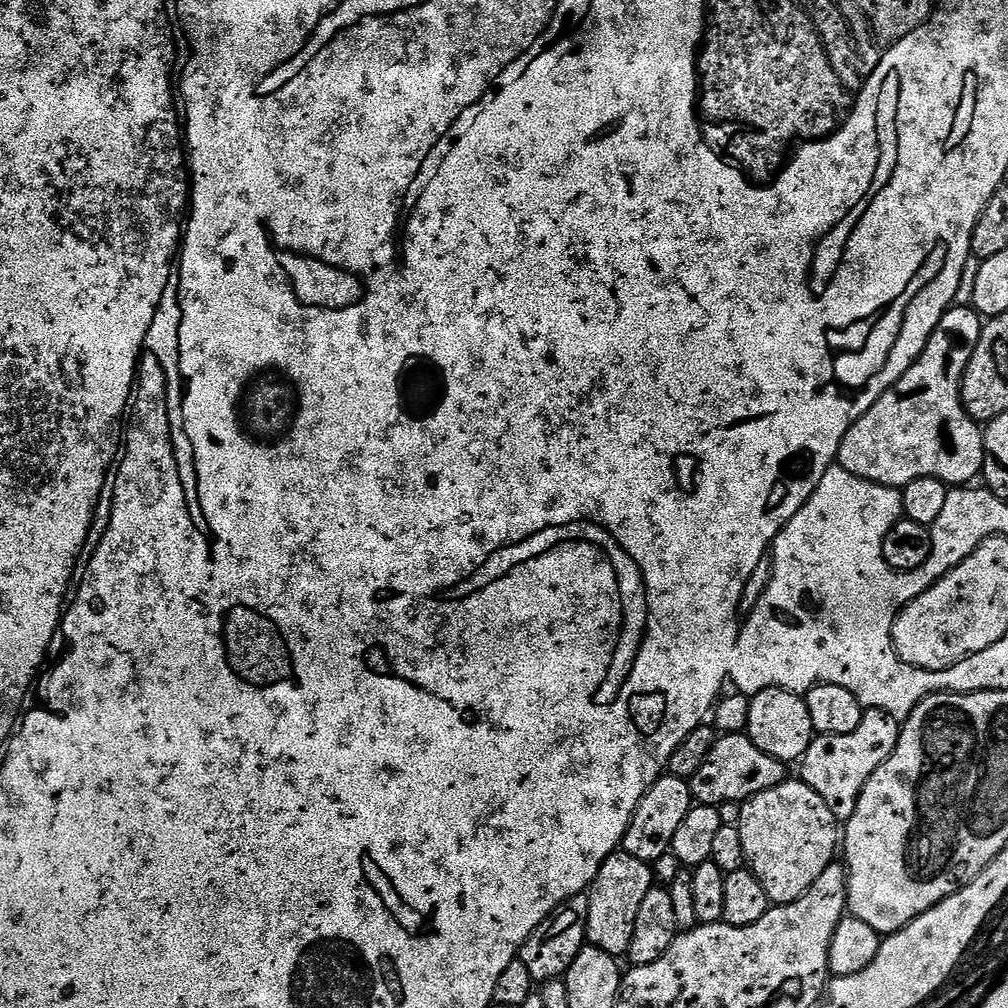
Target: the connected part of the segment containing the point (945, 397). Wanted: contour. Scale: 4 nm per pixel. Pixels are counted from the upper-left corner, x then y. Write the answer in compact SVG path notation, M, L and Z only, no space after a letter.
M953 306L948 311L942 314L942 318L938 322L938 326L930 334L930 338L926 342L926 346L922 350L922 354L911 366L902 374L902 378L898 378L898 382L887 388L878 399L874 402L874 406L870 406L870 410L866 410L866 414L862 414L862 418L858 418L858 422L854 422L854 426L850 426L850 430L846 434L846 438L842 438L840 443L840 454L838 457L839 467L850 470L850 474L854 474L863 480L869 480L875 484L882 486L890 486L891 488L898 488L903 490L910 482L914 482L918 478L926 478L933 476L938 478L944 484L949 486L968 486L973 483L972 480L981 475L984 466L984 434L981 425L969 416L968 411L964 408L964 403L960 397L960 387L962 386L962 378L966 366L970 362L970 358L974 354L974 346L978 346L978 338L980 337L980 330L982 327L982 317L975 308L957 307Z

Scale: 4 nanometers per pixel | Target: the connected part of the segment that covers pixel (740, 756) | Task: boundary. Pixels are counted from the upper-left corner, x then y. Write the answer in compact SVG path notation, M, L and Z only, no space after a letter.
M724 734L706 754L706 762L690 777L692 798L696 804L719 806L725 802L743 802L752 796L762 794L789 779L785 761L774 758L758 746L746 734Z

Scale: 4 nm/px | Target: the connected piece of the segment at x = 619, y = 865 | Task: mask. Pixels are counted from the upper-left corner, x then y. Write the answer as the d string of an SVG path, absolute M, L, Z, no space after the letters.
M617 850L605 858L587 893L590 902L587 943L591 947L601 948L606 954L617 958L627 953L634 938L634 922L638 918L642 898L646 898L646 894L654 886L652 871L653 865L642 862L623 850Z

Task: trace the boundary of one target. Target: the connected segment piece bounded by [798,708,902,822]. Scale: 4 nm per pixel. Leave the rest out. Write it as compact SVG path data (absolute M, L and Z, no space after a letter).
M869 708L864 713L858 730L850 734L837 736L817 735L806 754L799 761L799 775L830 806L830 814L834 814L837 822L847 822L854 814L854 806L858 806L858 797L870 782L874 770L882 766L892 756L900 737L901 721L895 720L877 708Z

